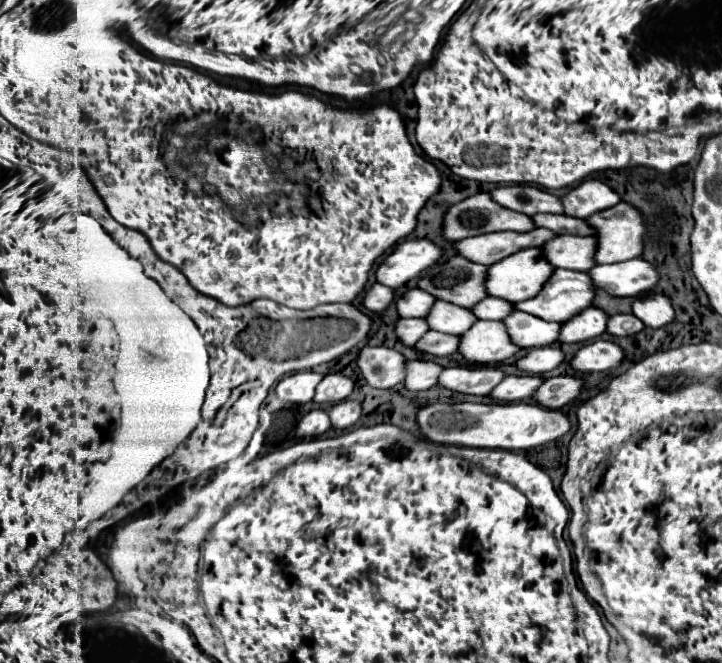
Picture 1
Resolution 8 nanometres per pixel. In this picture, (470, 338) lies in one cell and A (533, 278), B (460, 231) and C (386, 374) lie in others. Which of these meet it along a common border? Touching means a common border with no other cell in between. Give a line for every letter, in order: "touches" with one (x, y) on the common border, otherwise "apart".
A: apart
B: apart
C: apart

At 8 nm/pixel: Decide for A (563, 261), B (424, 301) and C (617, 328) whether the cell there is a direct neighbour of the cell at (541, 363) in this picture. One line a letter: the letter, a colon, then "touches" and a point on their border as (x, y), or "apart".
A: apart
B: apart
C: apart

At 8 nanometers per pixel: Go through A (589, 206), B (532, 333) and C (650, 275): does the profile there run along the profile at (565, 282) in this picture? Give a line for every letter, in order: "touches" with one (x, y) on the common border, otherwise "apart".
A: apart
B: touches (538, 316)
C: touches (593, 279)

